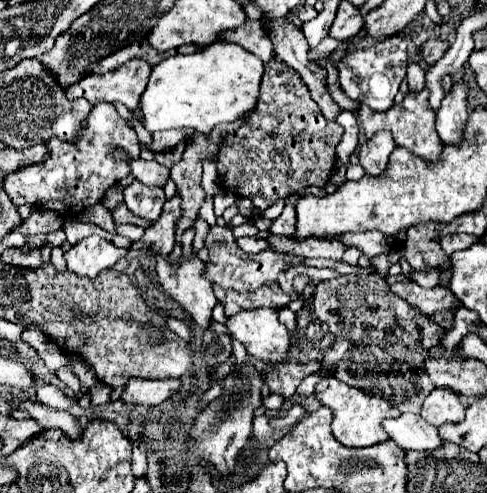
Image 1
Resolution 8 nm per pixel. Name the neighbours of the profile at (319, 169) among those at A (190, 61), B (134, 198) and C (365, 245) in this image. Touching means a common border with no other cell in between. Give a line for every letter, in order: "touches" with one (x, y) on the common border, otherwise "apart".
A: touches (259, 89)
B: apart
C: apart

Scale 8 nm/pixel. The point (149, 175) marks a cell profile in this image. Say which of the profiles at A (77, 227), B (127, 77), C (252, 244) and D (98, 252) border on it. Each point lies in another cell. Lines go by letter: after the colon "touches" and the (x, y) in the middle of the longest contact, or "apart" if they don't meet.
A: apart
B: apart
C: apart
D: apart

